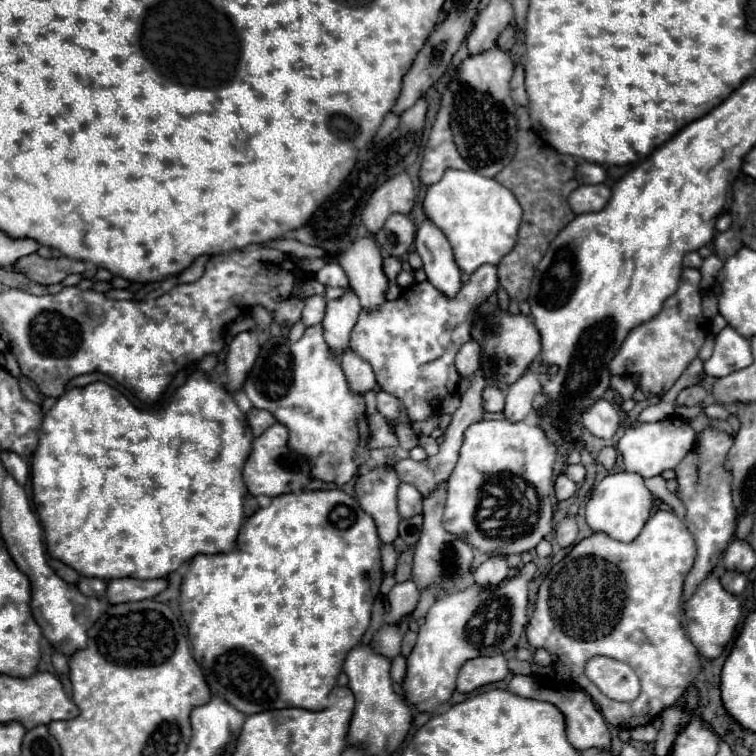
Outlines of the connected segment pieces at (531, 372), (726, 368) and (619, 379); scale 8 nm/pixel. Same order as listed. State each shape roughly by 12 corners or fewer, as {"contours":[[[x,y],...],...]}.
{"contours":[[[531,362],[505,392],[505,418],[525,420],[541,392],[539,374],[557,366]],[[731,326],[717,338],[707,376],[727,376],[753,362],[749,340]],[[612,376],[611,388],[623,399],[637,387],[630,376]]]}

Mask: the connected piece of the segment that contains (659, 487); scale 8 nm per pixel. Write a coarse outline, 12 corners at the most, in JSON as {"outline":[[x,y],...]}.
{"outline":[[661,476],[645,480],[653,498],[663,500],[679,518],[685,518],[685,506],[667,490]]}

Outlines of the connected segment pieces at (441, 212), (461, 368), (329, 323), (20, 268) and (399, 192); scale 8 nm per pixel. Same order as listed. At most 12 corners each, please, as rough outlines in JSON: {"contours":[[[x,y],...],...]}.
{"contours":[[[447,168],[423,208],[469,274],[517,242],[521,204]],[[479,344],[461,346],[455,368],[469,378],[479,368]],[[353,290],[327,302],[325,340],[341,354],[361,312]],[[67,256],[17,260],[17,272],[43,286],[85,270],[81,260]],[[407,172],[373,192],[361,216],[377,232],[393,212],[409,214],[415,188]]]}

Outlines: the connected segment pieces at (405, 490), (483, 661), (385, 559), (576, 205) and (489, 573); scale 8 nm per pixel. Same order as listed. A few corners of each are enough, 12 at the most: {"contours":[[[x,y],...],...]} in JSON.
{"contours":[[[399,484],[401,518],[423,512],[423,496],[413,484]],[[505,656],[467,660],[457,678],[457,692],[507,676]],[[393,544],[381,545],[382,568],[393,576],[397,552]],[[607,184],[579,186],[569,196],[575,214],[599,212]],[[489,556],[477,570],[475,582],[493,586],[507,578],[505,556]]]}

